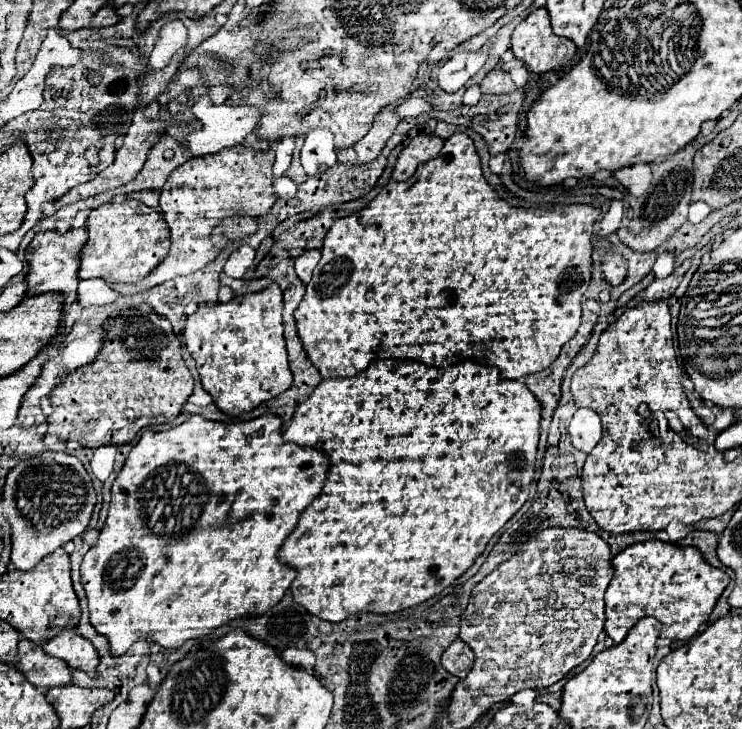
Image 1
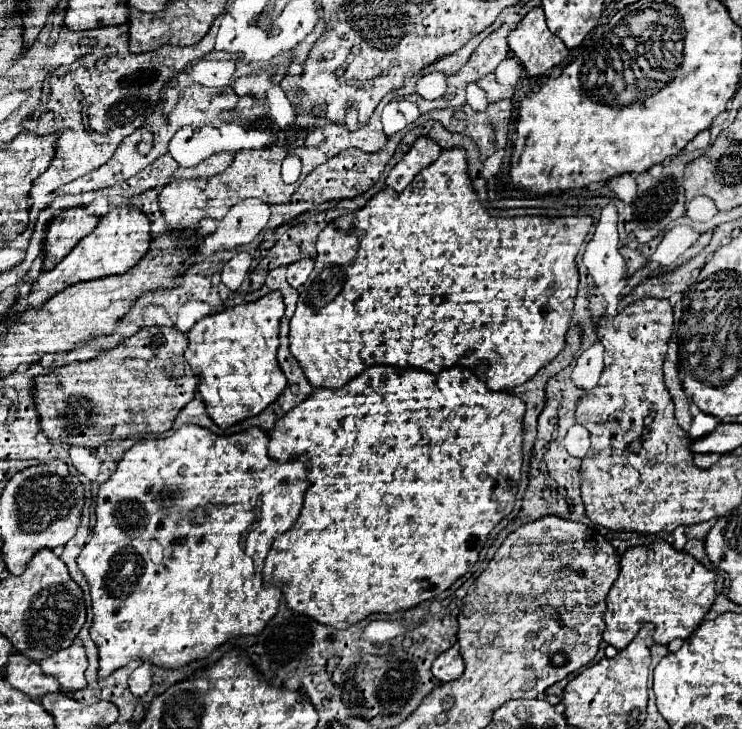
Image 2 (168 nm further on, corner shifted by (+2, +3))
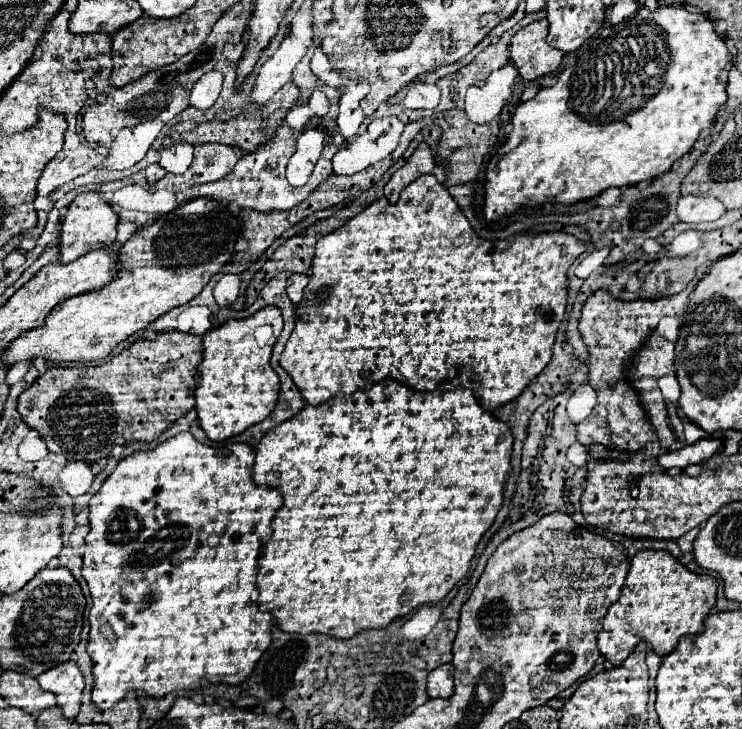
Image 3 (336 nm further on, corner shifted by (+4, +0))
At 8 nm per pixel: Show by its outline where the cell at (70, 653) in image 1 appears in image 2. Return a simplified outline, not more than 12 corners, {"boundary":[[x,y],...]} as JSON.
{"boundary":[[72,644],[40,662],[64,694],[86,686],[88,660]]}

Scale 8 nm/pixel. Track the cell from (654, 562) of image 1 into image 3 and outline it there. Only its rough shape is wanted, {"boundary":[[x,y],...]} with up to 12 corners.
{"boundary":[[638,551],[598,647],[618,667],[702,631],[718,581]]}

